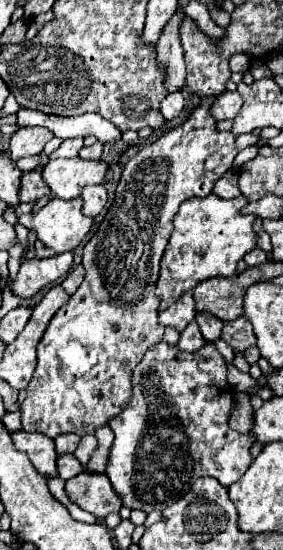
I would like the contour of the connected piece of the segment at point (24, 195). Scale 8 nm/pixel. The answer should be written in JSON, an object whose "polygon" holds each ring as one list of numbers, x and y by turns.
{"polygon":[[39,170,25,172,21,178,21,190,19,190,19,200,21,202,37,202,43,196,51,196,49,186,43,182]]}

